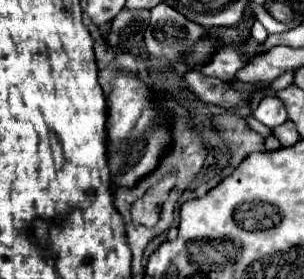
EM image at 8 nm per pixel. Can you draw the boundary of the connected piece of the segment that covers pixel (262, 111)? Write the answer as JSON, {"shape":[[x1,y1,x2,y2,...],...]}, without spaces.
{"shape":[[264,97,260,105,254,109,254,119,258,119,268,127,278,127,288,119,288,115,284,111,284,105,280,105,280,99]]}

